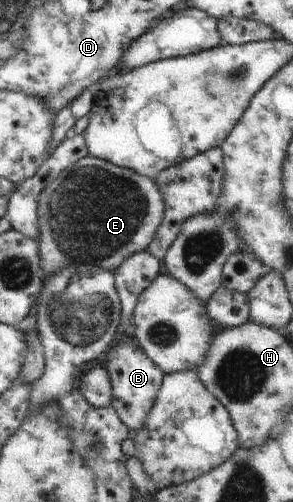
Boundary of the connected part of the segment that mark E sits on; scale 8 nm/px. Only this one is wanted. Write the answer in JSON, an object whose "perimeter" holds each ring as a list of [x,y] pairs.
{"perimeter":[[[87,154],[77,163],[63,169],[59,176],[45,186],[38,197],[40,225],[37,242],[44,277],[49,277],[65,267],[71,267],[73,263],[117,271],[127,257],[147,250],[147,245],[159,229],[163,213],[163,193],[159,191],[159,185],[154,179]]]}

